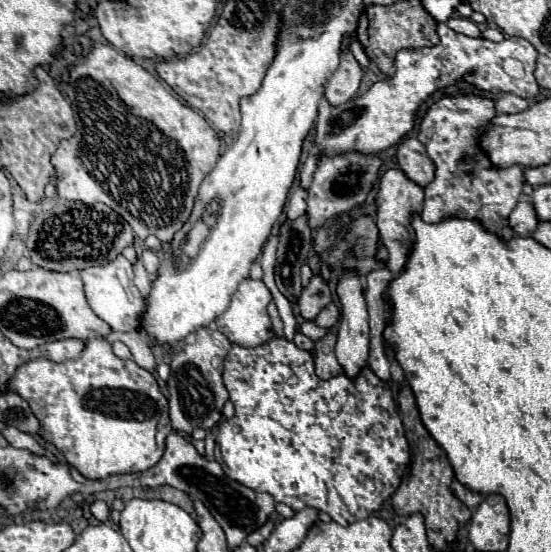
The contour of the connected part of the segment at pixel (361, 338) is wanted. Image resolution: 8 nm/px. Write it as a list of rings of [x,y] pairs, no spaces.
[[[345,271],[341,275],[341,281],[337,285],[339,301],[341,301],[341,323],[337,331],[337,345],[335,345],[335,355],[339,365],[343,367],[343,373],[349,379],[355,379],[357,373],[367,365],[365,357],[369,357],[369,325],[367,325],[367,305],[363,297],[363,287],[359,283],[359,277],[353,271]]]

